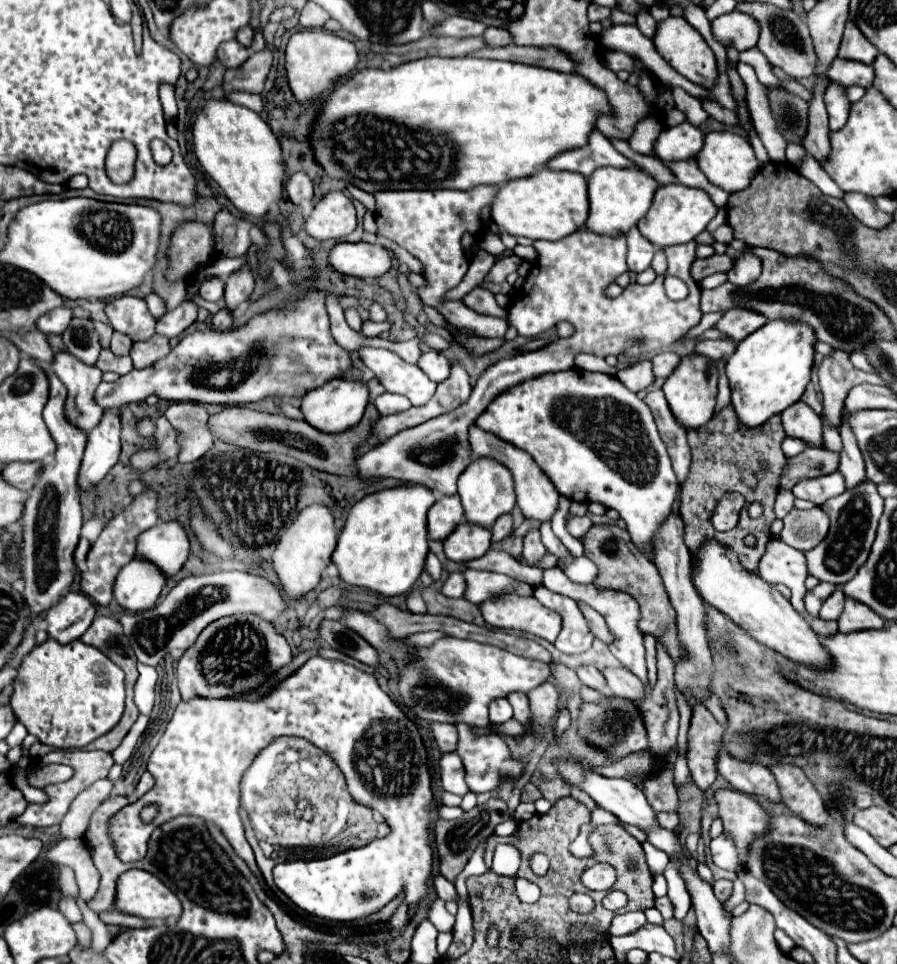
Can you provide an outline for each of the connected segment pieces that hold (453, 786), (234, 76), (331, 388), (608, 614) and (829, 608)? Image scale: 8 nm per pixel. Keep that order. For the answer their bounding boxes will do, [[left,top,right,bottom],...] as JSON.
[[440,752,468,796],[224,48,274,94],[302,378,368,432],[542,566,648,684],[820,586,844,620]]

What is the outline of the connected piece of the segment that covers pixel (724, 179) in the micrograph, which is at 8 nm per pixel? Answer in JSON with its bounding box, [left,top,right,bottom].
[696,132,760,194]

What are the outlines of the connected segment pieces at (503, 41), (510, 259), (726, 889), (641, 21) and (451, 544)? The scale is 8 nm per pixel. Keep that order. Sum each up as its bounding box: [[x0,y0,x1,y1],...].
[[484,28,512,48],[486,254,520,284],[714,880,732,902],[636,10,656,40],[444,522,492,562]]

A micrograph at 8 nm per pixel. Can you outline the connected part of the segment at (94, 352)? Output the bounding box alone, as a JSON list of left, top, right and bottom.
[62,318,102,364]

